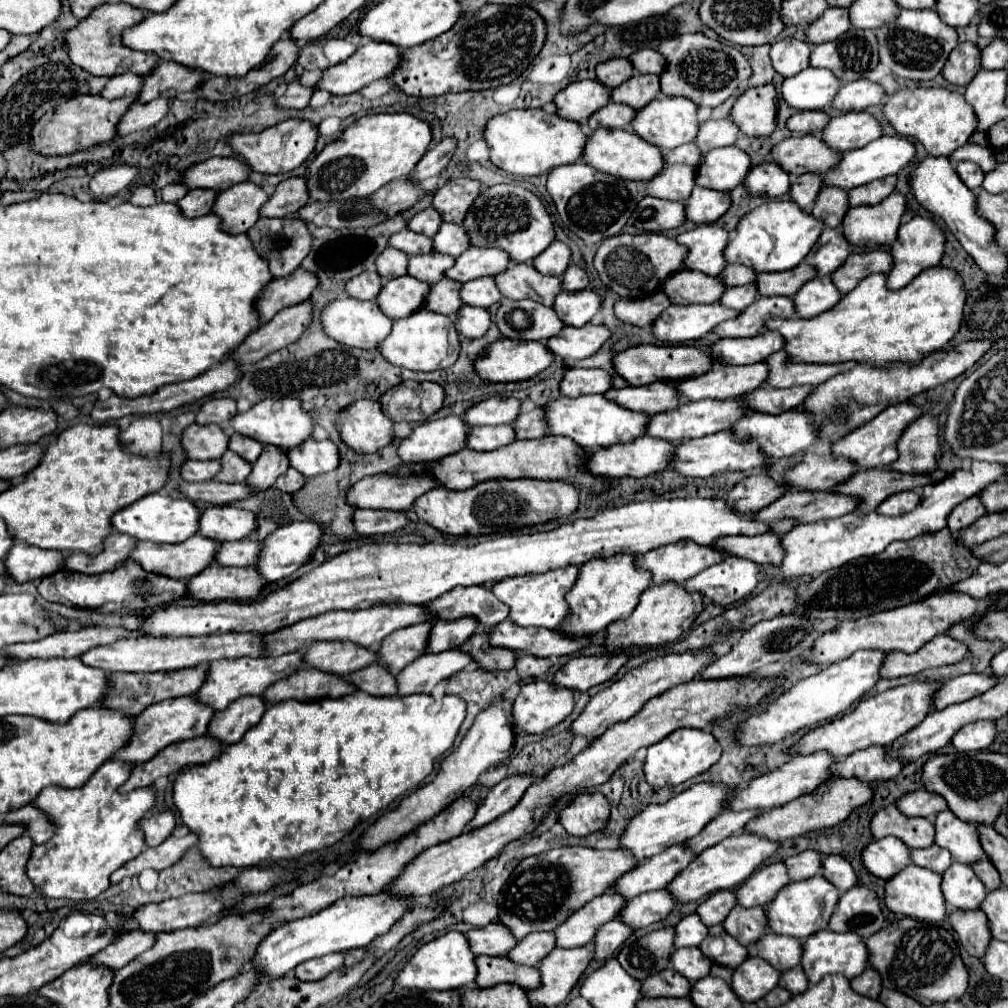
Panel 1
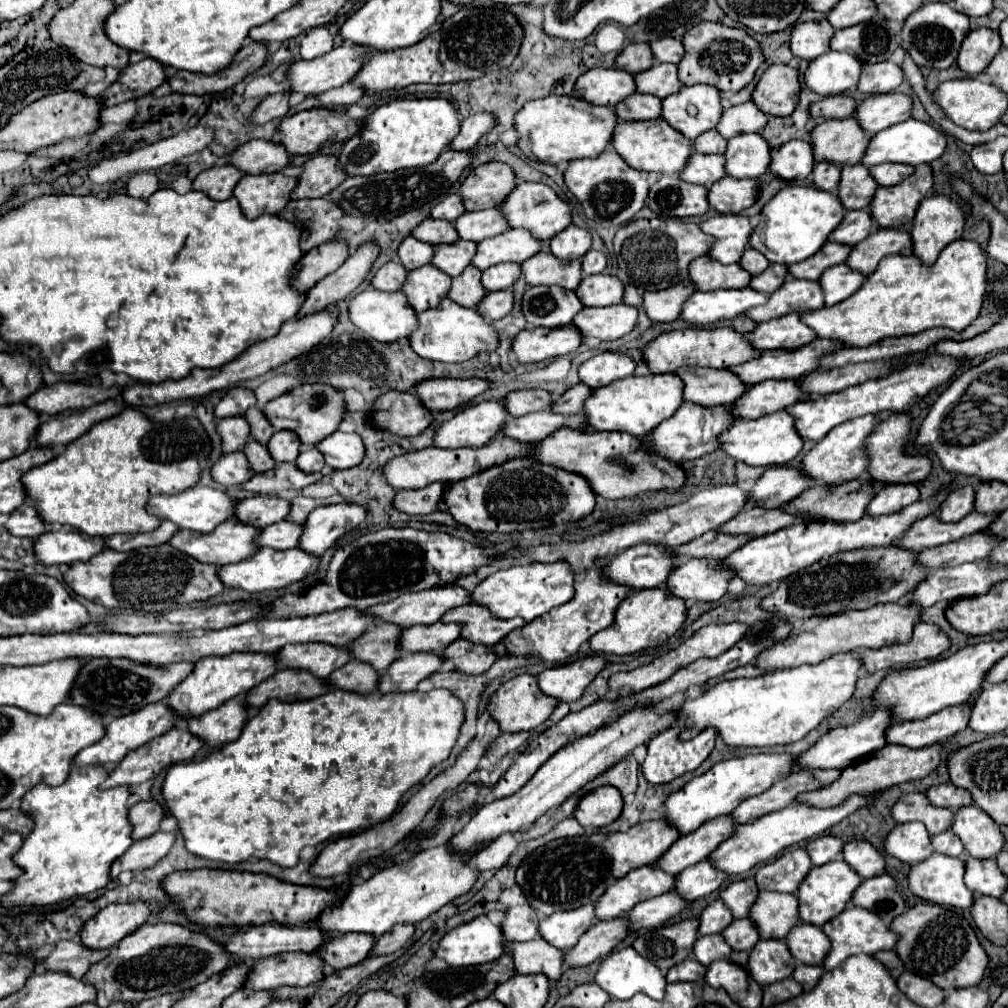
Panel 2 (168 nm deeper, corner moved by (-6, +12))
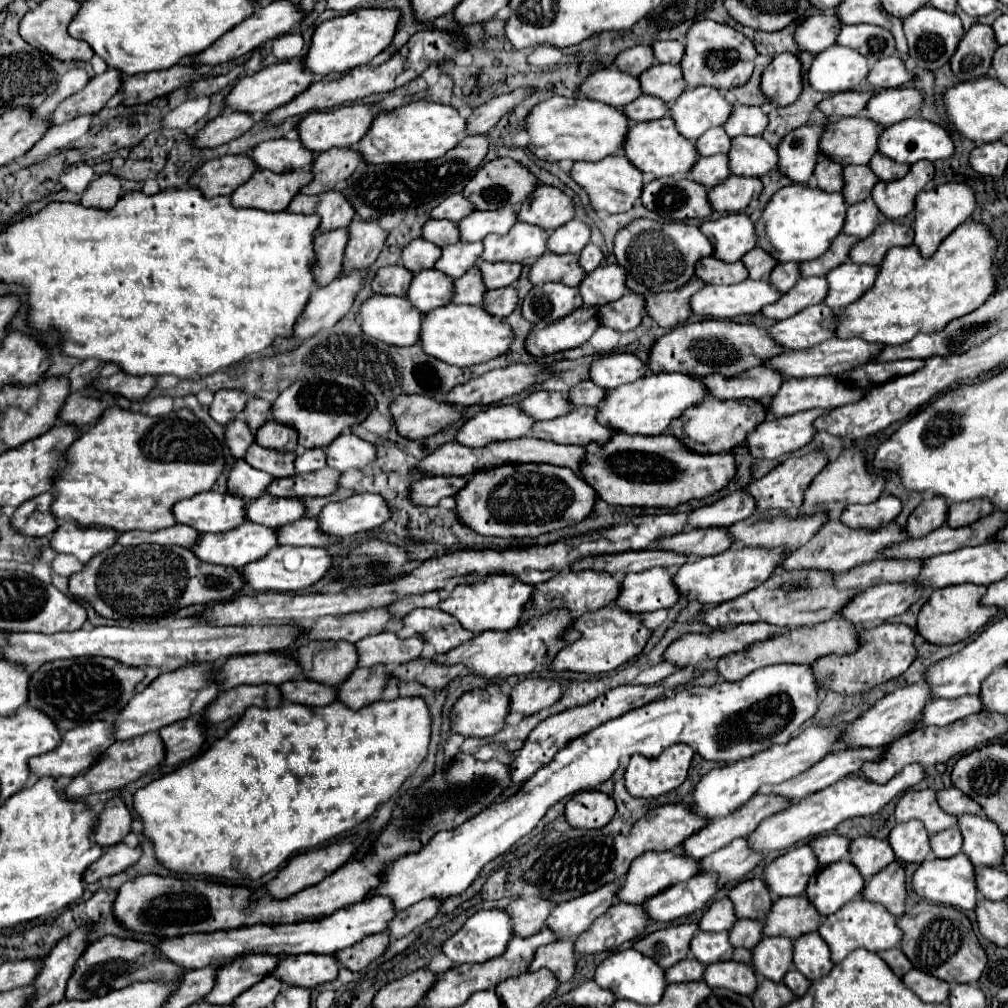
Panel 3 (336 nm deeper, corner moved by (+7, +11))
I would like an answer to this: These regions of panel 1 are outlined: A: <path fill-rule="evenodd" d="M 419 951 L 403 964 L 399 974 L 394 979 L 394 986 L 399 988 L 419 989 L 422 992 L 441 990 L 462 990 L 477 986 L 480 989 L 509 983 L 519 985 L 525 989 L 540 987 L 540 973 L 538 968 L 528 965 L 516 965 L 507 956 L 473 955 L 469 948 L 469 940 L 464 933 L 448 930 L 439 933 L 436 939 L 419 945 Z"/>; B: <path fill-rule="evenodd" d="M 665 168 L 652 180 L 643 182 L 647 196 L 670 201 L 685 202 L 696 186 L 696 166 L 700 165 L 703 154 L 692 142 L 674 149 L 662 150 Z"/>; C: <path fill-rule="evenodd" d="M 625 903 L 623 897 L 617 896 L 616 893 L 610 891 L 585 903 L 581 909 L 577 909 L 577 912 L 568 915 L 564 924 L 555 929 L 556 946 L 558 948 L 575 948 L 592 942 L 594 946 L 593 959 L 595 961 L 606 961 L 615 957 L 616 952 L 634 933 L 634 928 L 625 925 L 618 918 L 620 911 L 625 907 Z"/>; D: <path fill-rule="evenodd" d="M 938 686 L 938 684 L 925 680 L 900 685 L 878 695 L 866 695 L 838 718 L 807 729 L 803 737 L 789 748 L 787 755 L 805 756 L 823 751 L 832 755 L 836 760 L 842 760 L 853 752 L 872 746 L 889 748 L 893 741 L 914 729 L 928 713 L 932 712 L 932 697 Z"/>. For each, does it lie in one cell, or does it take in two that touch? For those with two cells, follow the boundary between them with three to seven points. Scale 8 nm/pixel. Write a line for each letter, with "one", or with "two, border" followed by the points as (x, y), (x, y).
A: two, border (476, 956), (476, 970), (474, 984)
B: two, border (666, 164), (681, 163), (695, 166)
C: two, border (617, 918), (606, 921), (593, 935), (592, 941)
D: one

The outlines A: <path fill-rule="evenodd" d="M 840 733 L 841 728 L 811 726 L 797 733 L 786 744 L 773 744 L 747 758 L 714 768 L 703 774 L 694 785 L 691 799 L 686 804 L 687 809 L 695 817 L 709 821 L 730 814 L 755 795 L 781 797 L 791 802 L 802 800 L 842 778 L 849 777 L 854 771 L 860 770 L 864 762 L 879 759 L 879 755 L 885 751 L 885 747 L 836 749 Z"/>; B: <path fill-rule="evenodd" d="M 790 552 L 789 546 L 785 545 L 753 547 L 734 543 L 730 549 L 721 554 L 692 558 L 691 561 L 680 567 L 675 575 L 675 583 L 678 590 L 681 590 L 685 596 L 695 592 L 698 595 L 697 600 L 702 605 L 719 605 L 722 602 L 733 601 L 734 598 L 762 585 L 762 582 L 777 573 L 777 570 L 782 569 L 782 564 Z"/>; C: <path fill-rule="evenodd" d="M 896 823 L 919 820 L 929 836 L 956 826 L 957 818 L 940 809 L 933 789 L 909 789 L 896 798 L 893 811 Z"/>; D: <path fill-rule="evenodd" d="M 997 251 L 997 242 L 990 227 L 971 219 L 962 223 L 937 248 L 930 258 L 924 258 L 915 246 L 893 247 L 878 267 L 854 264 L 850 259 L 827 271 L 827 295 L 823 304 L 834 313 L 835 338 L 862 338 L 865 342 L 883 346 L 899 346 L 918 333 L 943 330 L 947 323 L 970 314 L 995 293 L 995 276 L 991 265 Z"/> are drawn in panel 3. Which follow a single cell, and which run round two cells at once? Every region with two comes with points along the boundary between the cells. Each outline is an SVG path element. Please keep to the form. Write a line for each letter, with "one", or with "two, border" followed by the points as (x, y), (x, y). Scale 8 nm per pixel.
A: two, border (836, 749), (815, 761), (807, 769), (780, 783), (764, 784), (757, 794)
B: one
C: one
D: two, border (878, 267), (873, 284), (856, 299), (834, 312)

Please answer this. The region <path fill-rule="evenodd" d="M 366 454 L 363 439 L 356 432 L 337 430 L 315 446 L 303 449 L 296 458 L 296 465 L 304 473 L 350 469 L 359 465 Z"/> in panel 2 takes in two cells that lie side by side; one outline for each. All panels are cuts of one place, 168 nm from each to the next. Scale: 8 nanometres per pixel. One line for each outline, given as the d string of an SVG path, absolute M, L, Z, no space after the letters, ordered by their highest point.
M337 430L328 435L326 439L315 444L324 456L324 461L329 470L350 469L359 465L366 454L363 439L356 432Z
M315 446L303 449L296 458L296 465L304 473L319 473L327 471L324 456Z

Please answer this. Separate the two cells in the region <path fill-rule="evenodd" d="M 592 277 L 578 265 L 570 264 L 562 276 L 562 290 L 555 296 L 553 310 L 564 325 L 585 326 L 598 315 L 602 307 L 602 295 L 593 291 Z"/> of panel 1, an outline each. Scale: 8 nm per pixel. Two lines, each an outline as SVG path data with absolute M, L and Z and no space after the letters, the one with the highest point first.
M570 264L562 276L562 290L577 292L582 289L591 287L592 283L589 283L589 279L592 277L578 265Z
M591 286L577 292L561 290L555 296L552 308L564 325L585 326L598 315L603 298L602 295L597 295L593 288Z

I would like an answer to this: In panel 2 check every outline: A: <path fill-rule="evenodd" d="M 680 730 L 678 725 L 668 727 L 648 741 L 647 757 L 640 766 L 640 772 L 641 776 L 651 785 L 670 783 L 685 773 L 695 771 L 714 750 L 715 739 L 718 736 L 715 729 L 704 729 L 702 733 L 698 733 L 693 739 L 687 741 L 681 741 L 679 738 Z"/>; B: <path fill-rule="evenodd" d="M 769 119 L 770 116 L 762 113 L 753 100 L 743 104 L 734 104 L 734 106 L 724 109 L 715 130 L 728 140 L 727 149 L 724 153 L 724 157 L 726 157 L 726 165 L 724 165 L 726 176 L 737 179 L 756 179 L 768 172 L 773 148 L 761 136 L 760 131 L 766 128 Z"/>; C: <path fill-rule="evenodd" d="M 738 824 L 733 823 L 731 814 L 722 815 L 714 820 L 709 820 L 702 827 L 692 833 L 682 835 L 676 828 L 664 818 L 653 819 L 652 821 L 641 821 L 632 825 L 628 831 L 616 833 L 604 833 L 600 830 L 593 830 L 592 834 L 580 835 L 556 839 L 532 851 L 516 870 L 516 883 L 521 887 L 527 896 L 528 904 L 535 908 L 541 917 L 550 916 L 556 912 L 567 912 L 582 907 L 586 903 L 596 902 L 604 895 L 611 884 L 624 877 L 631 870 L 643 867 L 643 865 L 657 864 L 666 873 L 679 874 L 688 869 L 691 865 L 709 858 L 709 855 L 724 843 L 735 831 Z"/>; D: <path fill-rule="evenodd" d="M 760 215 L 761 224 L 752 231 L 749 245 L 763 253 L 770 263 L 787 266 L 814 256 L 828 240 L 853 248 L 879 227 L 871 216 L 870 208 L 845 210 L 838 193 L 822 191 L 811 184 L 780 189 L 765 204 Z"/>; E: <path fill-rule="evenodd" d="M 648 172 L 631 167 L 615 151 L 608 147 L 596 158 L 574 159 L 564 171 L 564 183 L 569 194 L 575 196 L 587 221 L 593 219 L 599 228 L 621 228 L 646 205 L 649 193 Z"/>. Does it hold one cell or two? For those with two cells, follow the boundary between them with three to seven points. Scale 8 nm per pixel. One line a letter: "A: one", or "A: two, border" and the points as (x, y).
A: one
B: two, border (759, 134), (757, 132), (745, 132), (727, 139)
C: two, border (680, 835), (668, 849), (656, 863)
D: two, border (846, 210), (844, 217), (827, 237), (828, 239)
E: one

